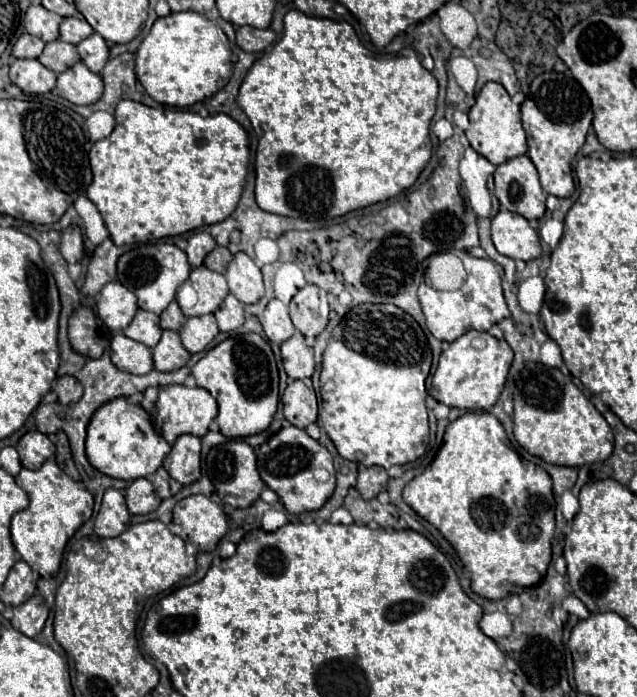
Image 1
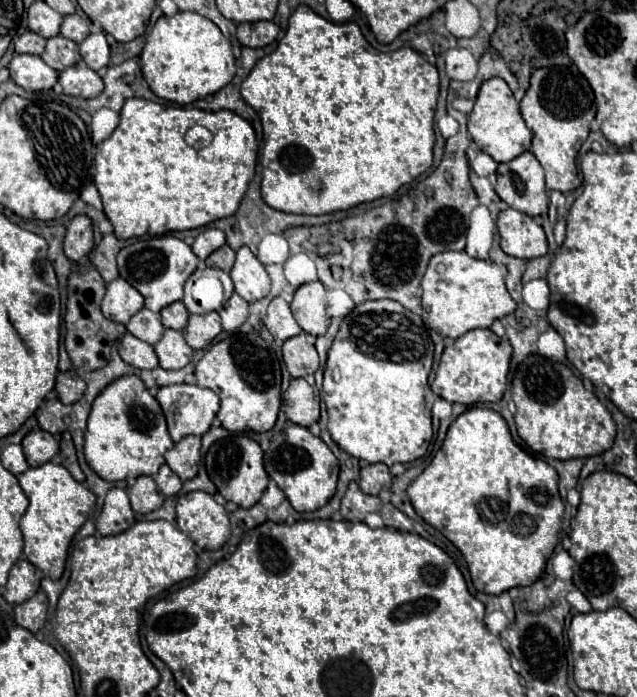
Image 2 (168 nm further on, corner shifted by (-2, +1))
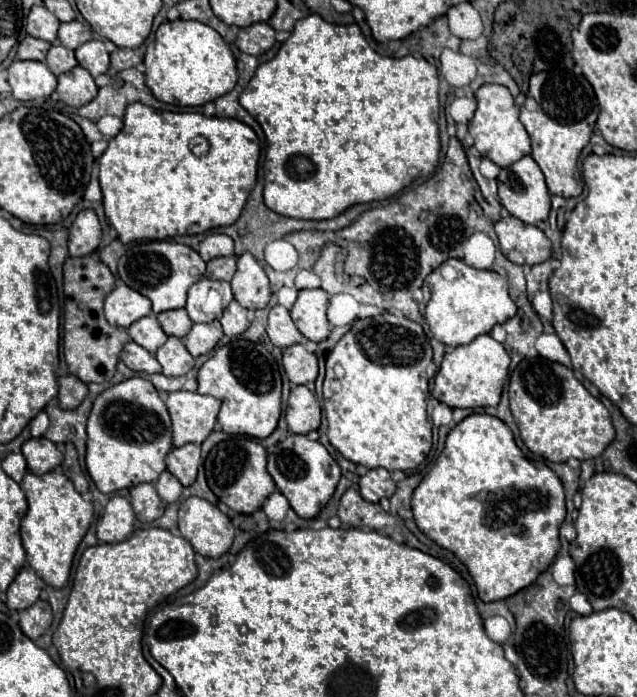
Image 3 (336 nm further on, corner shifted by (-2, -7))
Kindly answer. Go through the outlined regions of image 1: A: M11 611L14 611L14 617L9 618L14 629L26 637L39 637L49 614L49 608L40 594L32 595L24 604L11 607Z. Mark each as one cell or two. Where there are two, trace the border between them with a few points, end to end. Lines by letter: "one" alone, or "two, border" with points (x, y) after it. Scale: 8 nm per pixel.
A: one

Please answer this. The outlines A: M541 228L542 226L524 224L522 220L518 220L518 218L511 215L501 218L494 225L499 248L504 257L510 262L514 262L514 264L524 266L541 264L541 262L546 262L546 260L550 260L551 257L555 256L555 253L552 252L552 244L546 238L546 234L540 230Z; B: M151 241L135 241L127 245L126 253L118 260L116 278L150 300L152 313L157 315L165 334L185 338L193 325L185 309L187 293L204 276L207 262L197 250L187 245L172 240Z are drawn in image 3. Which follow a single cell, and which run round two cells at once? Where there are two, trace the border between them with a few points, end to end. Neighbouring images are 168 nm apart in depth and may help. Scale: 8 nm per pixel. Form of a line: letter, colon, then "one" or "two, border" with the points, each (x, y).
A: one
B: two, border (184, 308), (167, 309), (157, 315)

